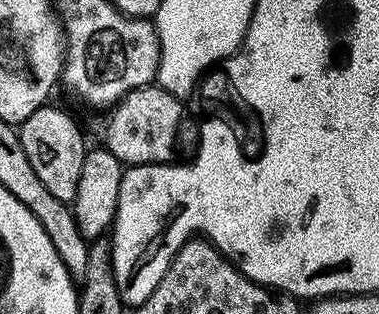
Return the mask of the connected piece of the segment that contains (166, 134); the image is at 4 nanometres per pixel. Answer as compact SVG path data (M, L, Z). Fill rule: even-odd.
M156 85L131 89L121 100L113 104L108 112L109 120L105 123L105 139L103 145L125 167L138 167L152 163L168 163L177 151L177 134L181 131L181 103L178 96L167 93L167 89Z

